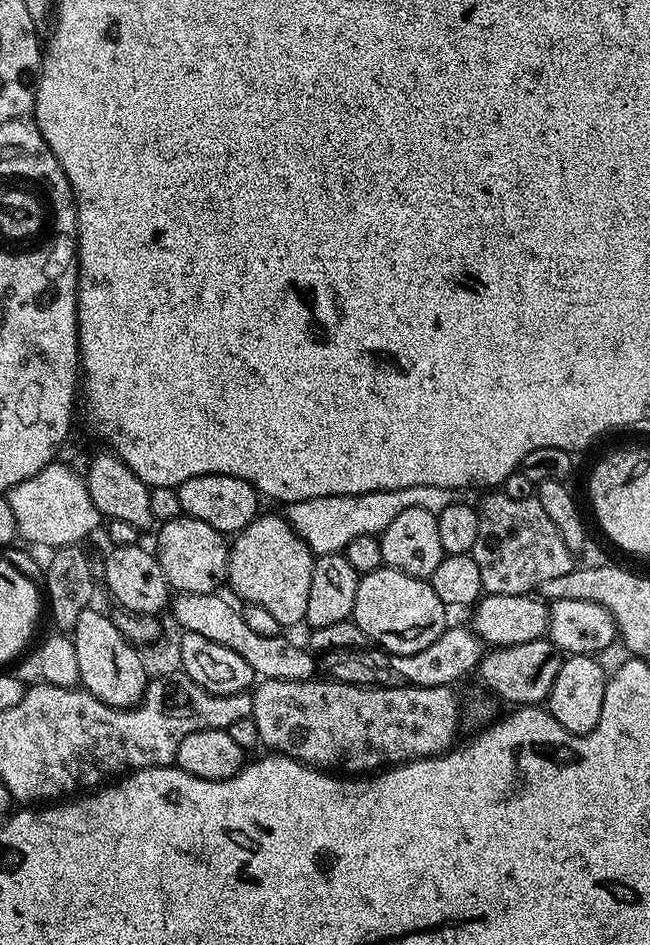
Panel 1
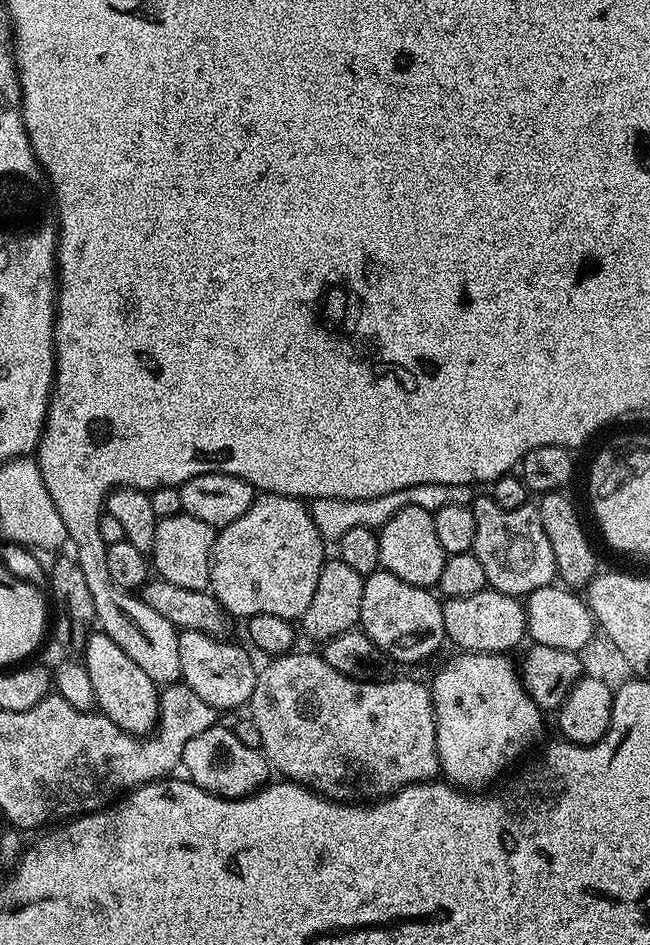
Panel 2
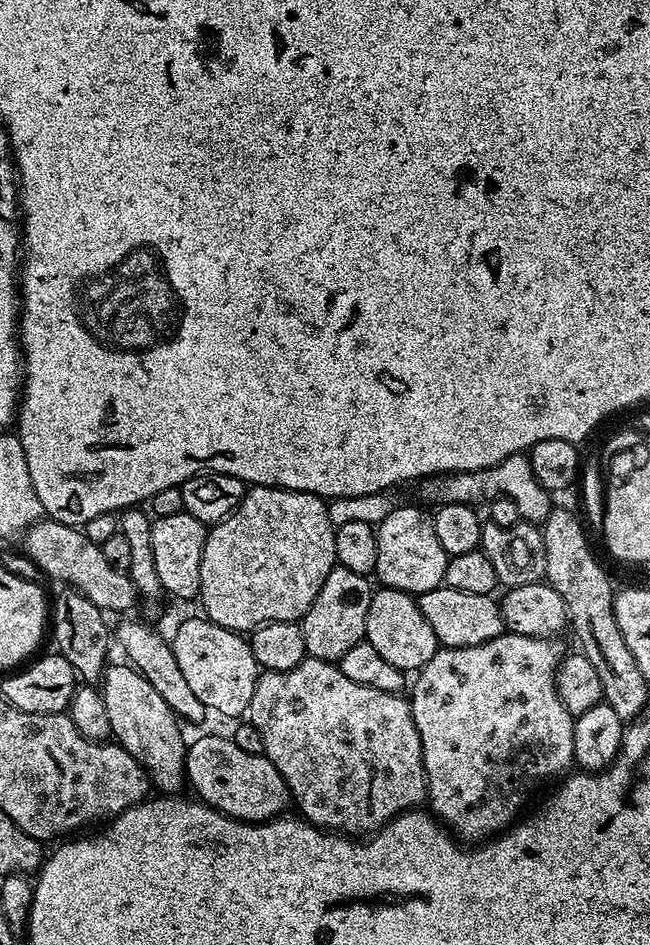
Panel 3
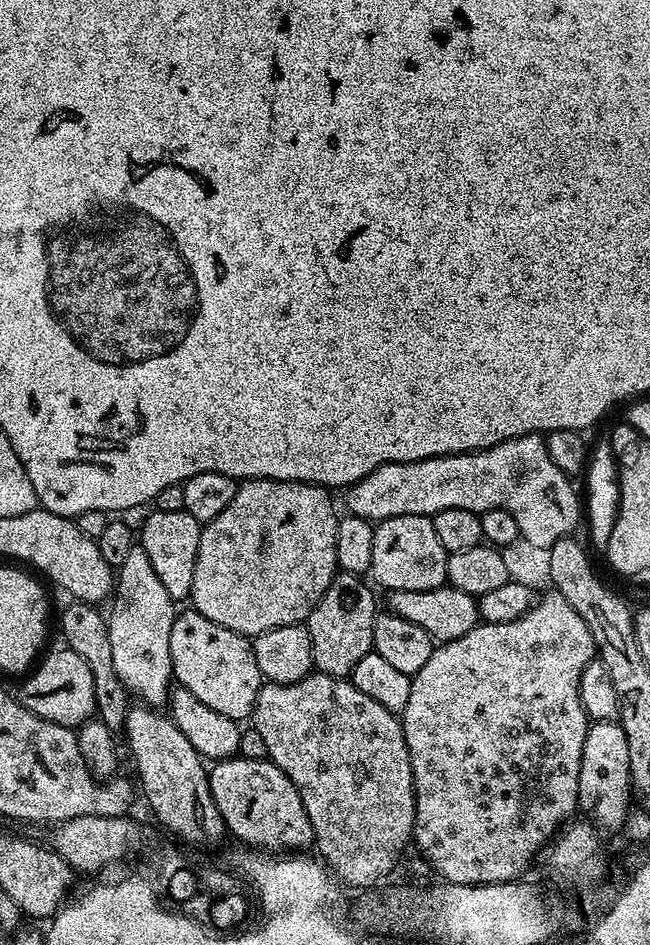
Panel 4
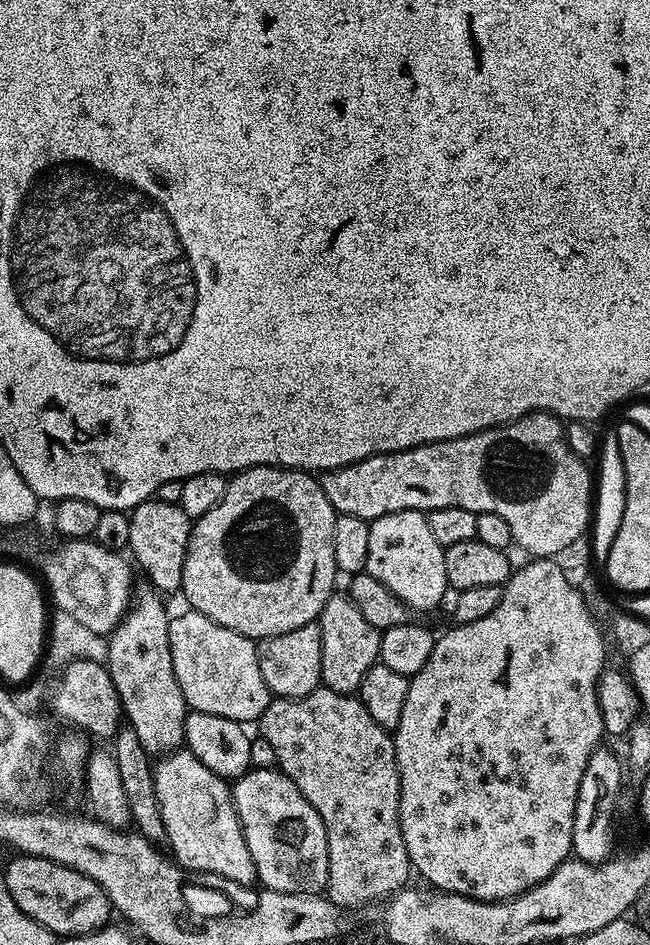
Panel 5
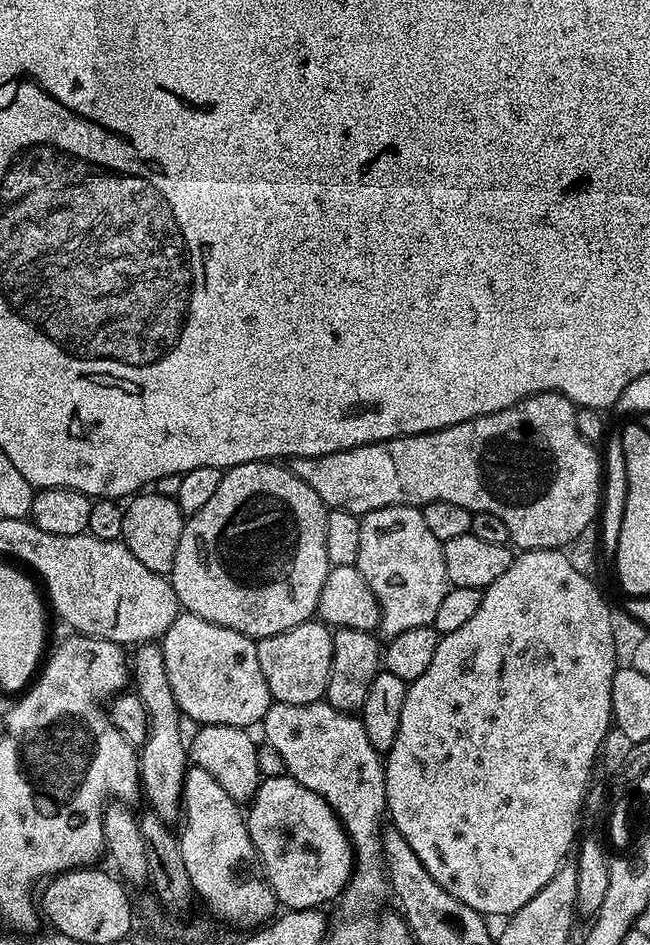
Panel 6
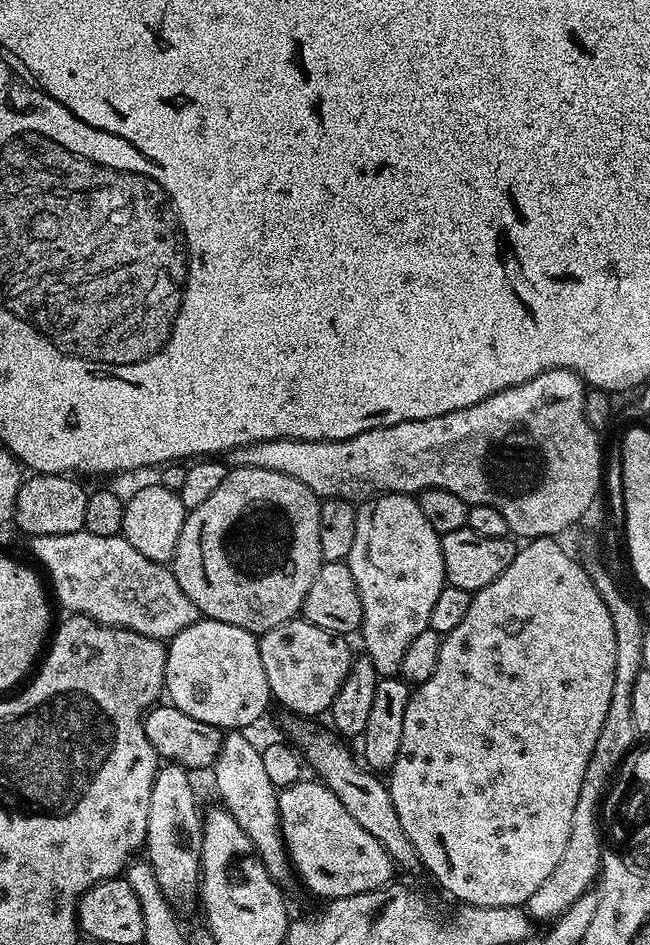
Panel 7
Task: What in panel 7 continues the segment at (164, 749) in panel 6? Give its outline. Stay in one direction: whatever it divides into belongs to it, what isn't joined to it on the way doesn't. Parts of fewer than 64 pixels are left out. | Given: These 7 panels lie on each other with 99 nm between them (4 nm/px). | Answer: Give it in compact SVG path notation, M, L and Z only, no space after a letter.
M164 762L157 767L154 786L150 790L150 810L146 814L146 838L143 851L146 853L148 865L154 870L154 878L158 878L158 886L162 886L162 894L177 910L188 908L197 903L200 895L200 859L202 858L202 808L196 805L196 792L192 789L189 769L181 764Z

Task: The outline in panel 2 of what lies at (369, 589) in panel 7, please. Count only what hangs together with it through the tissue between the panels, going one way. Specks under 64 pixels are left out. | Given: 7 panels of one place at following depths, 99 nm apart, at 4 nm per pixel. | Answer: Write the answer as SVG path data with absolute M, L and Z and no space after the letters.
M406 506L390 518L378 532L378 554L380 568L410 582L410 586L431 589L442 574L446 554L438 542L438 533L434 531L432 513L422 510L422 506Z

